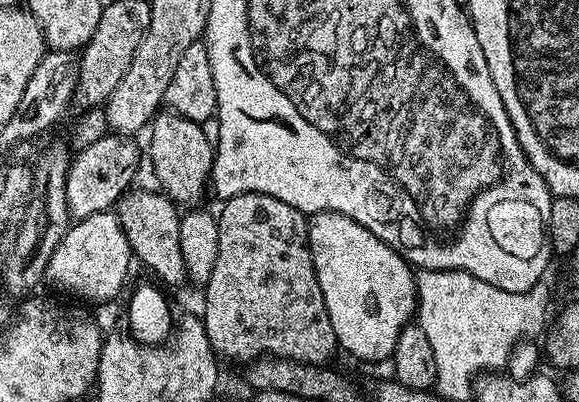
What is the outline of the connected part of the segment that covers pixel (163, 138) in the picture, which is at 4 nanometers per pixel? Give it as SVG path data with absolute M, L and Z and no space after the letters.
M162 110L153 117L147 135L149 135L147 160L153 163L153 172L161 183L158 184L160 191L178 206L200 205L205 192L207 196L213 175L214 141L207 134L203 134L201 125L168 110Z

